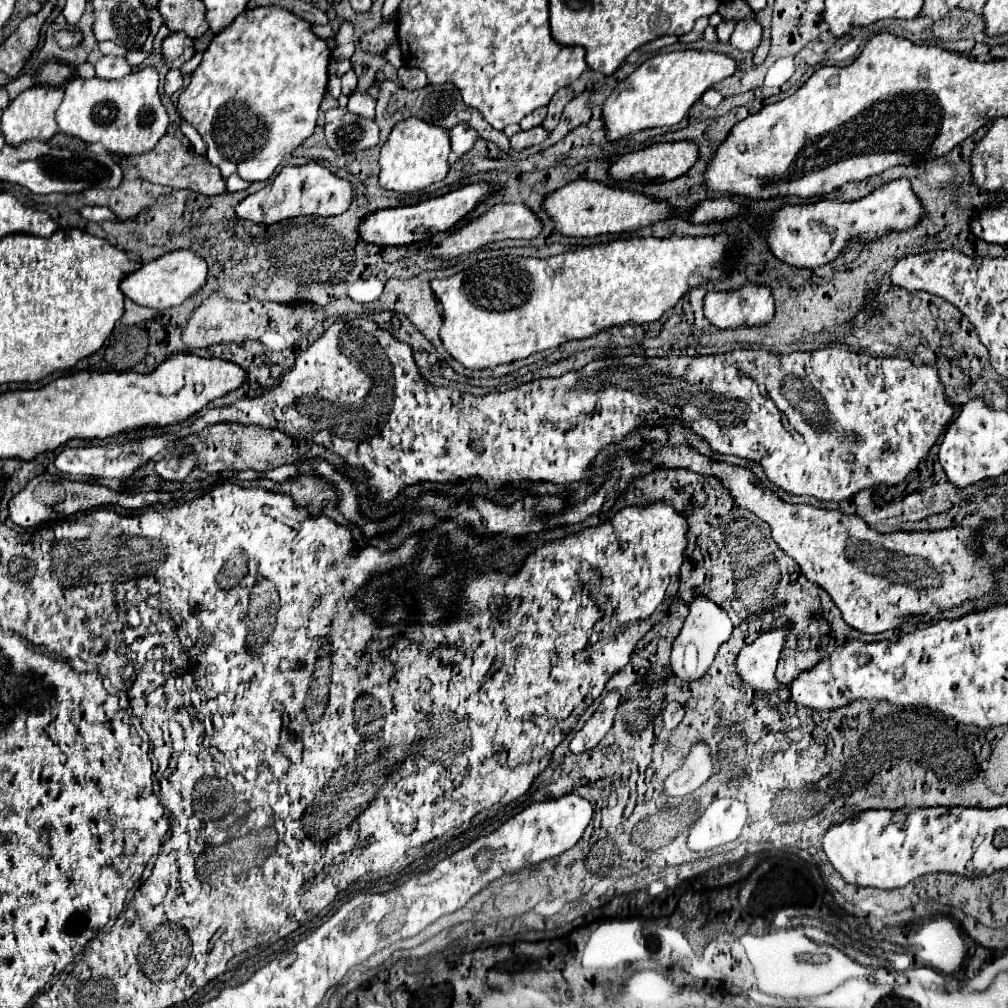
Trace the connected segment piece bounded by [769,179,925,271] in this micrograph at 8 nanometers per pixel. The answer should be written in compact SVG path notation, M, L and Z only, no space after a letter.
M895 179L857 201L819 201L817 205L785 205L773 213L769 227L769 247L773 255L799 269L819 269L851 245L865 245L891 231L915 229L925 217L925 209L907 179Z

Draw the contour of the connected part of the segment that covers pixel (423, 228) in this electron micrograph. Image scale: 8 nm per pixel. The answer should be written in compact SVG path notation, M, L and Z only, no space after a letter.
M477 183L477 185L467 185L467 187L461 187L457 191L451 191L447 195L441 195L437 199L429 199L429 201L423 201L419 205L411 205L411 207L393 207L393 209L381 209L381 211L375 211L375 213L369 213L365 215L361 221L359 221L359 237L369 243L369 245L381 245L381 247L387 247L387 245L411 245L415 241L423 241L435 233L441 233L441 231L447 231L451 229L459 219L463 219L479 201L483 201L491 189L495 185L483 185L483 183Z

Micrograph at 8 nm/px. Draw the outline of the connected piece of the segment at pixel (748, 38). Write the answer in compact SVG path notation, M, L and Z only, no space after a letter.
M753 17L739 21L731 35L731 45L745 53L751 53L759 45L759 41L761 41L761 25Z

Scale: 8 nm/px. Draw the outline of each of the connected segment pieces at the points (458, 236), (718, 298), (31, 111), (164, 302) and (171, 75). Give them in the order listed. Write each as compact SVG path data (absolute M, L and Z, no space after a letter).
M499 203L493 209L485 211L481 217L469 221L461 229L447 235L437 247L431 249L431 255L437 259L455 259L463 253L481 249L487 243L495 243L495 241L503 241L503 239L533 239L539 235L539 231L541 231L541 223L529 207L515 205L515 203Z
M745 285L739 291L713 291L705 295L705 317L717 329L759 327L773 319L775 307L767 287Z
M33 85L31 89L19 93L3 111L3 123L1 133L9 145L21 145L25 141L43 141L47 143L55 133L55 111L63 101L63 89L61 87L47 87L47 85Z
M177 249L177 251L171 251L151 263L145 263L139 271L127 275L121 281L121 291L125 297L129 297L137 305L165 311L171 307L179 307L189 297L197 295L205 287L207 277L209 277L209 265L203 257L199 257L187 249Z
M171 69L171 71L167 73L167 79L165 79L165 95L167 95L167 97L173 97L181 87L183 87L181 71L179 71L179 69Z

